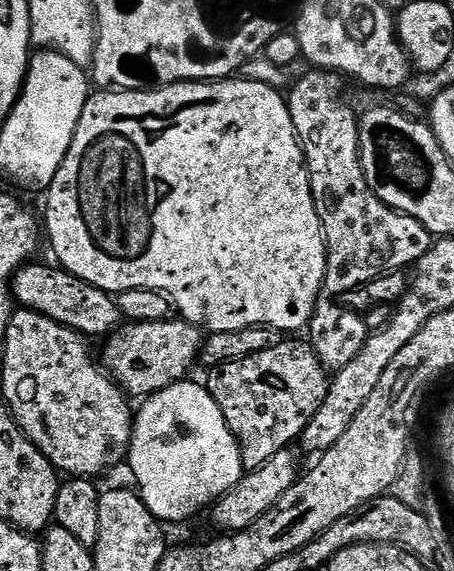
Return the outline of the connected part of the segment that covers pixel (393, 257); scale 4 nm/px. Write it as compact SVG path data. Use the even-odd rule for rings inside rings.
M319 68L311 72L293 84L286 101L304 150L312 199L324 230L324 245L328 247L323 293L335 296L384 274L411 267L431 248L434 238L418 220L392 210L370 189L360 163L358 118L340 99L341 79Z

